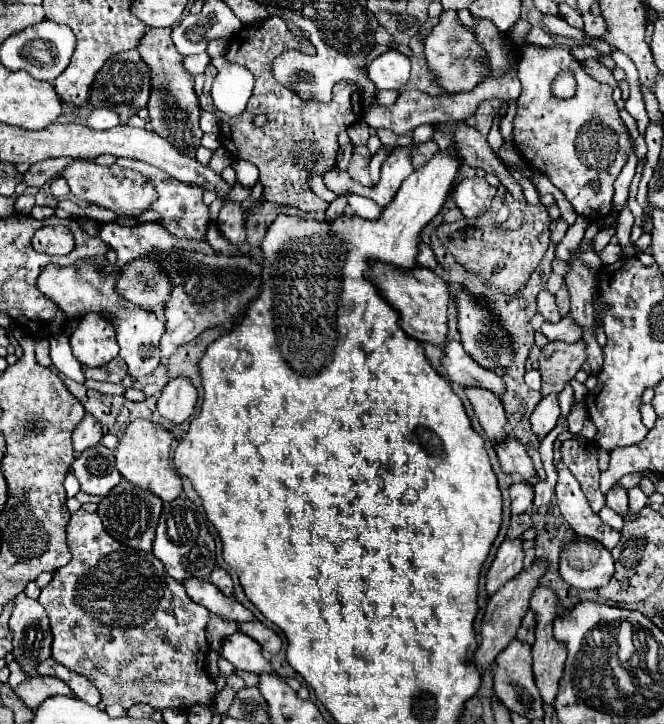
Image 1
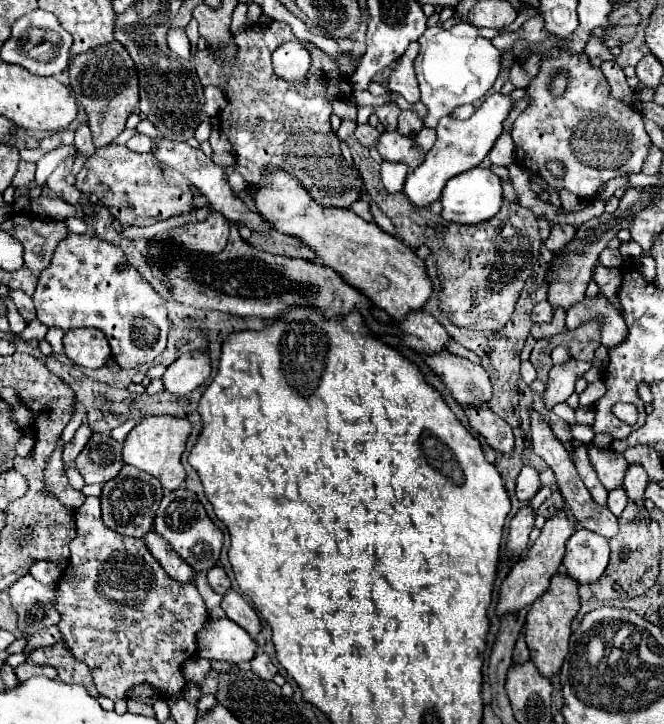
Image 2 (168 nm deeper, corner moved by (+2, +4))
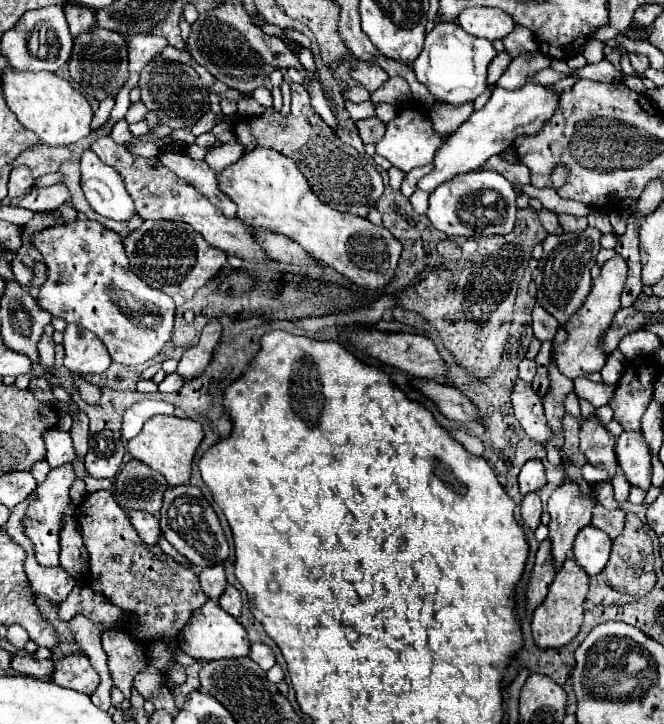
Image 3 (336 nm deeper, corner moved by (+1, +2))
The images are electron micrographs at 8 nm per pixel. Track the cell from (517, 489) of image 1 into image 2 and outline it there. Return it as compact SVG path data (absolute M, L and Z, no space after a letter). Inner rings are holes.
M524 467L516 479L516 497L518 501L526 503L530 501L540 489L540 479L538 479L538 471L534 471L532 467Z

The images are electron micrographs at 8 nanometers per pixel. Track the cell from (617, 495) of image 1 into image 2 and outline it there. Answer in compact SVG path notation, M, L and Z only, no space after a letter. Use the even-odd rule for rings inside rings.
M588 445L588 447L590 447L590 453L588 453L590 463L592 463L594 471L598 473L600 483L608 491L618 489L624 483L624 475L626 475L626 469L628 469L624 455L616 455L610 449L596 449L592 445Z

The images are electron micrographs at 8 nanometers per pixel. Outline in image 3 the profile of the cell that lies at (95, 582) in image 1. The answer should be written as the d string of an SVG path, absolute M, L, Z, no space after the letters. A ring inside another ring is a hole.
M109 489L89 493L75 509L75 519L81 525L81 535L91 559L85 583L131 615L131 633L137 639L157 641L177 637L189 623L193 611L207 603L195 571L163 553L159 545L145 545Z

